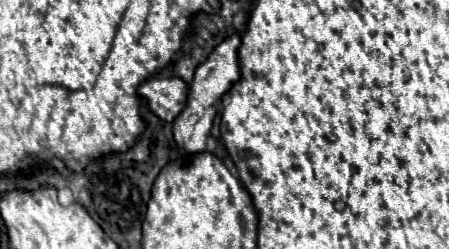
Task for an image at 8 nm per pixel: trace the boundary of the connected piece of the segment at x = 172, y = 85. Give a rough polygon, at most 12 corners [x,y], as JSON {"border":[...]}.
{"border":[[147,79],[137,89],[145,107],[167,123],[181,113],[187,85]]}

